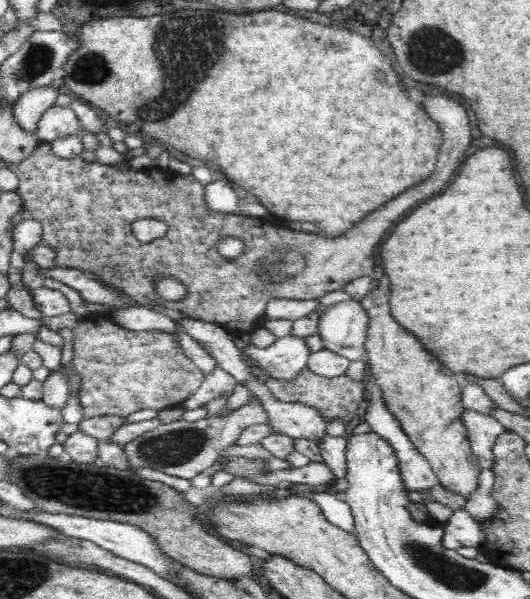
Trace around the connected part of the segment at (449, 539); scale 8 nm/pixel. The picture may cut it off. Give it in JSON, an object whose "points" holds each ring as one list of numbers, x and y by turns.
{"points":[[462,508,452,513,449,520,442,526,444,547,452,550,474,547,479,550,486,542,486,533,480,523,470,513]]}

